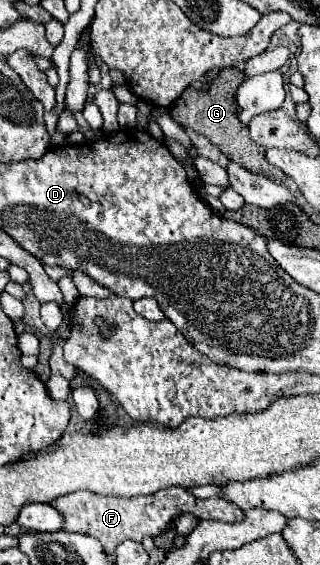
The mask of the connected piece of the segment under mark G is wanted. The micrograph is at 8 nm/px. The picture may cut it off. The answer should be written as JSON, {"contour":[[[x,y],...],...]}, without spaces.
{"contour":[[[237,67],[225,69],[221,71],[221,75],[209,85],[207,91],[195,91],[195,89],[185,89],[183,95],[171,105],[169,113],[171,117],[185,129],[191,129],[199,135],[205,135],[211,143],[215,143],[231,161],[235,161],[237,165],[257,173],[257,175],[265,175],[269,179],[285,179],[283,171],[273,167],[271,163],[267,163],[265,159],[265,149],[259,147],[251,137],[247,127],[239,121],[239,107],[237,107],[237,87],[245,81],[245,73],[239,71]]]}

